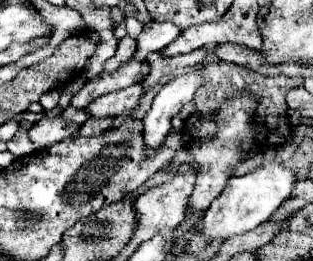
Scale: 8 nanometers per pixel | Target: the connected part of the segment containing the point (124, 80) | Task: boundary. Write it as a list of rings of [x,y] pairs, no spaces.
[[[134,59],[126,61],[122,65],[120,71],[114,71],[110,75],[104,75],[104,77],[96,77],[92,79],[90,83],[86,83],[72,99],[70,99],[70,105],[76,107],[76,109],[84,109],[86,105],[90,105],[94,99],[98,99],[100,95],[106,95],[106,93],[112,93],[112,91],[120,91],[124,87],[130,87],[136,83],[136,77],[138,73],[148,73],[148,63],[138,63]]]

